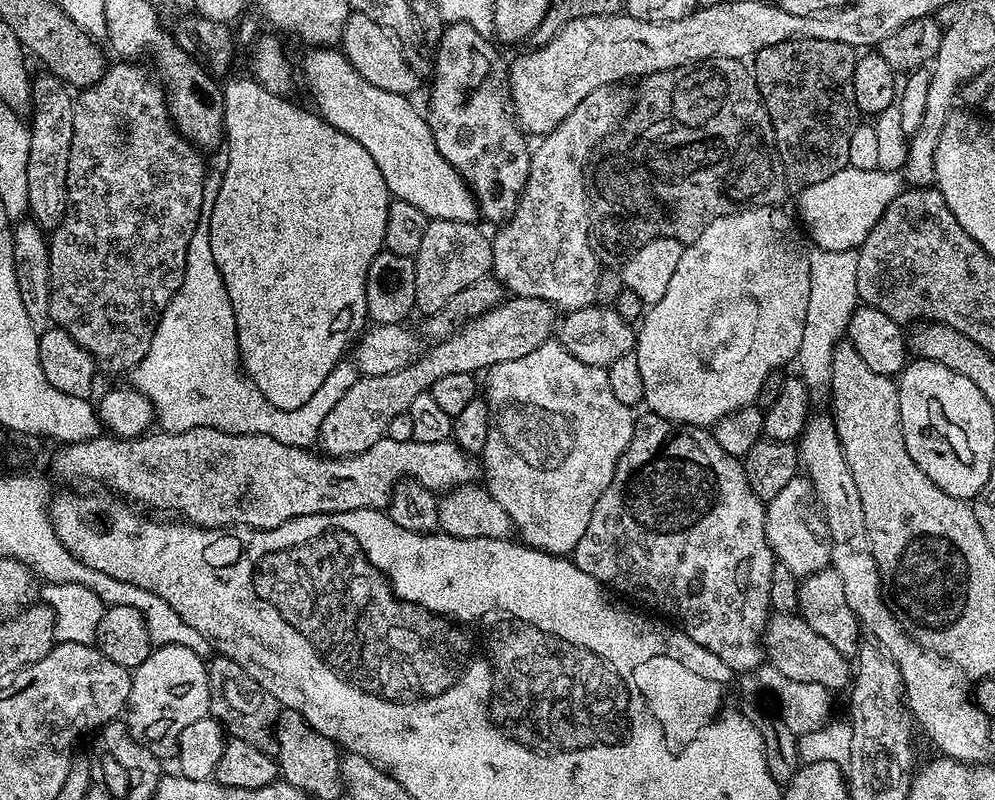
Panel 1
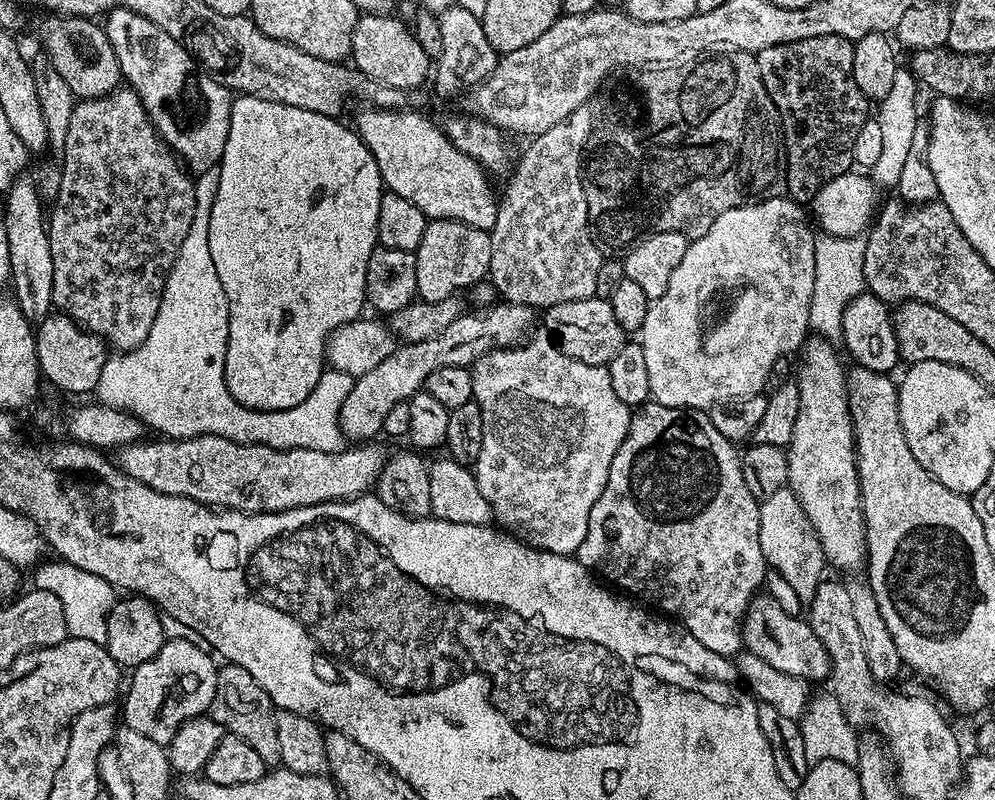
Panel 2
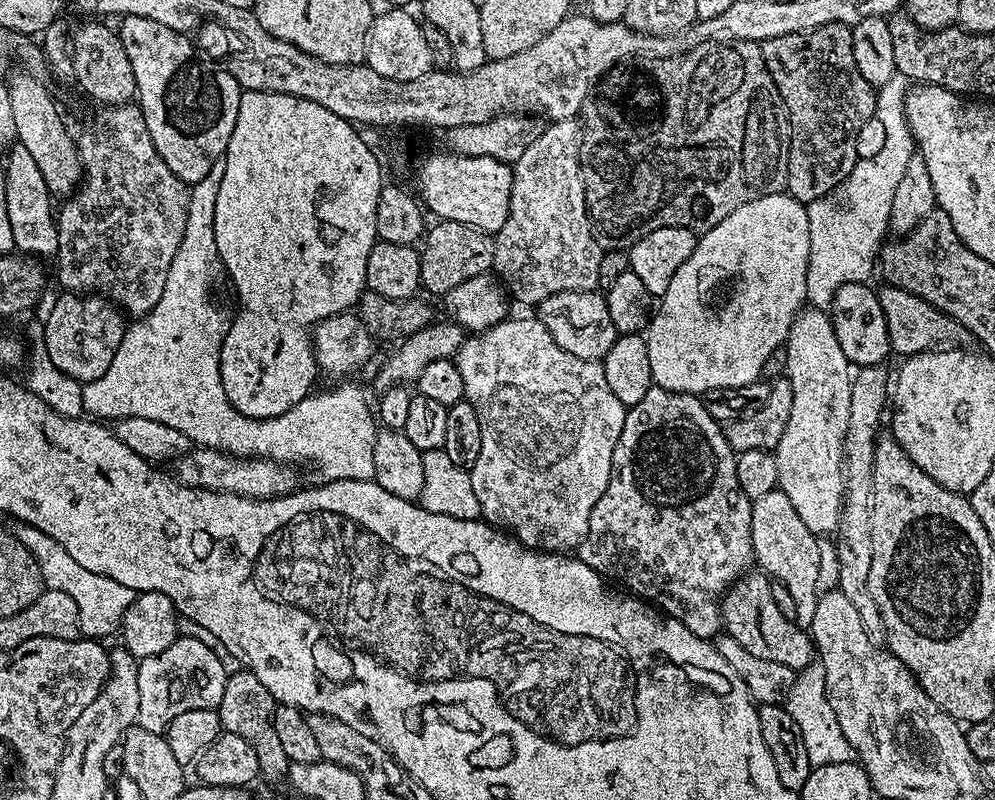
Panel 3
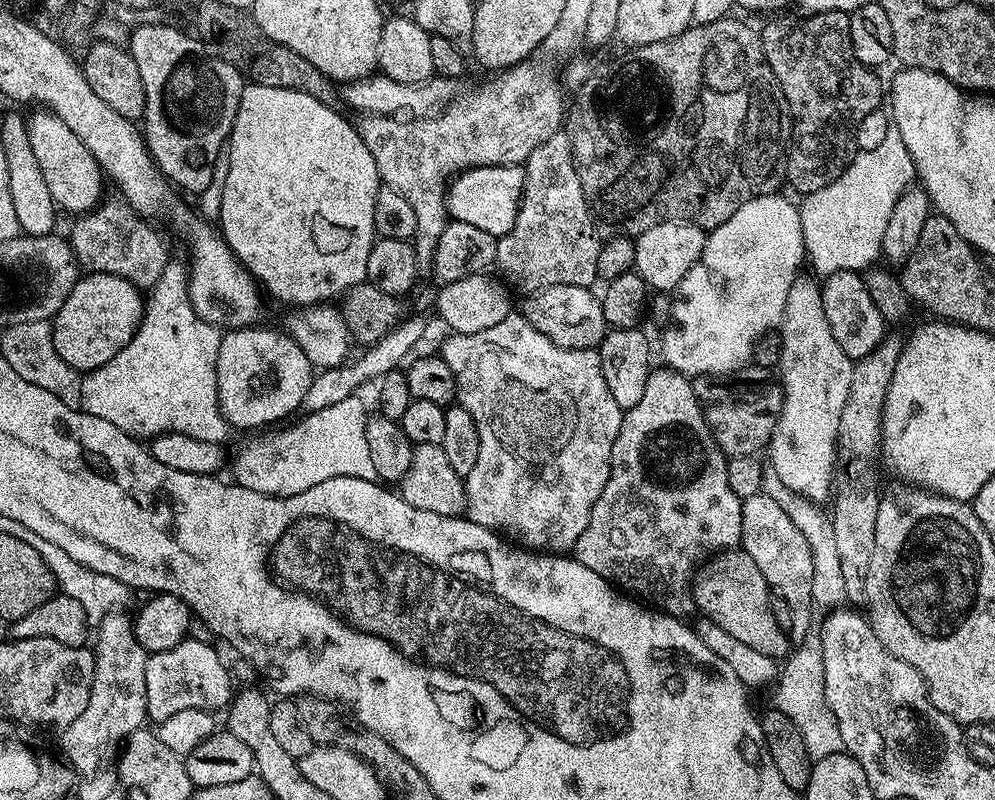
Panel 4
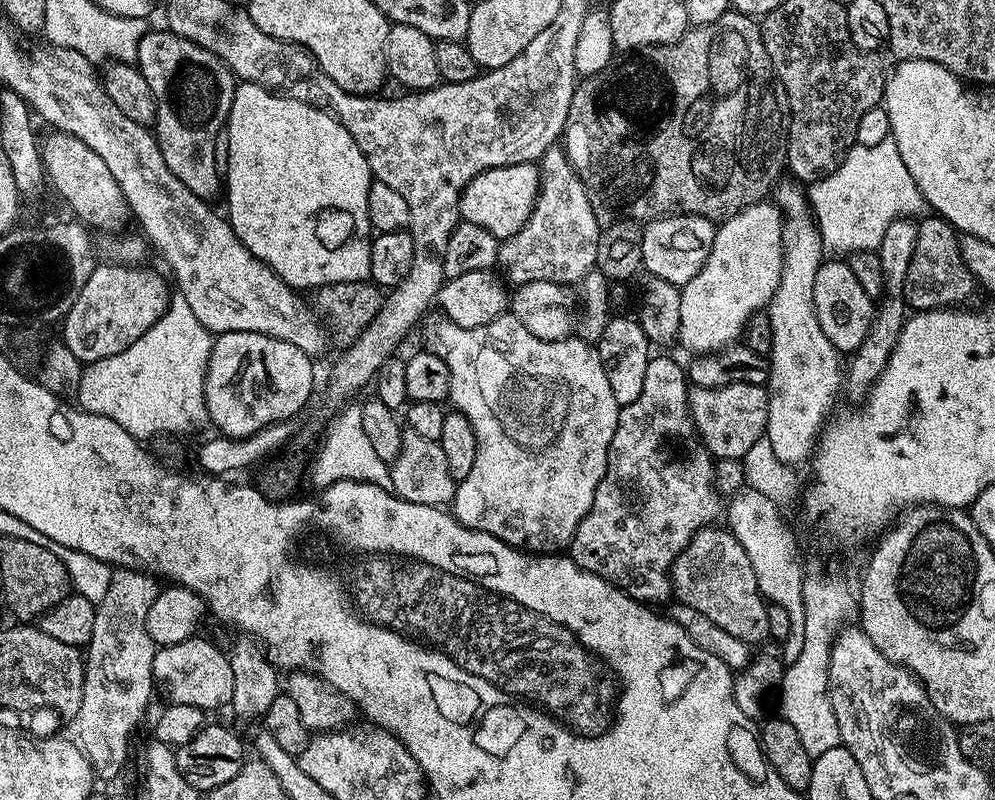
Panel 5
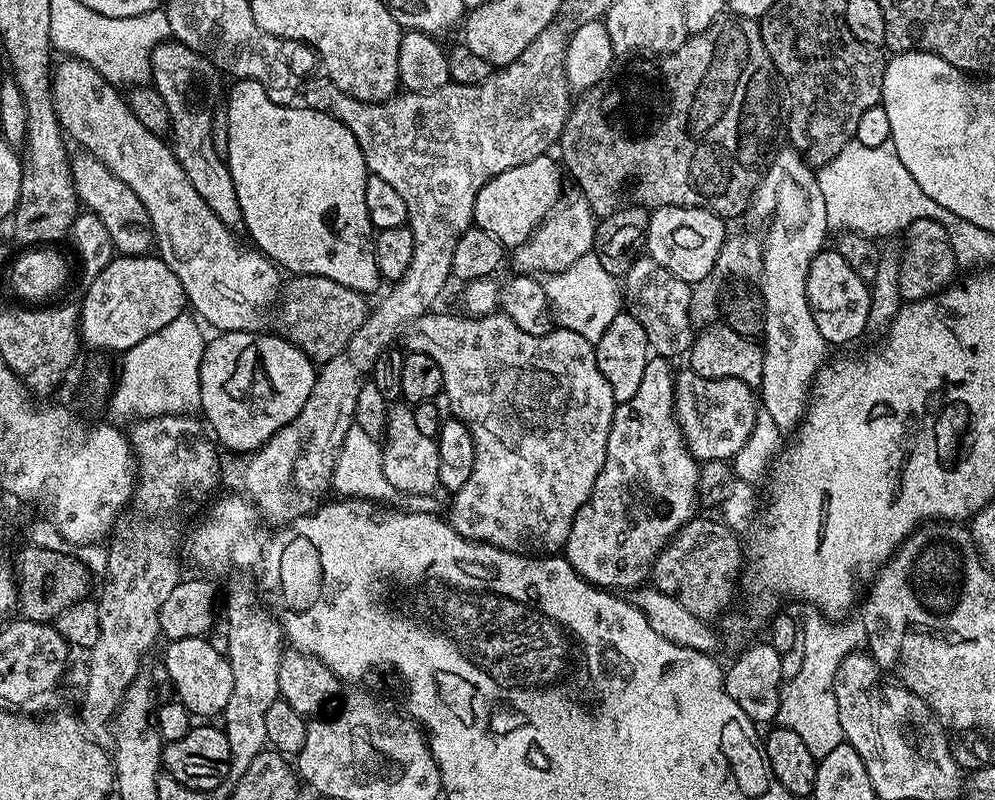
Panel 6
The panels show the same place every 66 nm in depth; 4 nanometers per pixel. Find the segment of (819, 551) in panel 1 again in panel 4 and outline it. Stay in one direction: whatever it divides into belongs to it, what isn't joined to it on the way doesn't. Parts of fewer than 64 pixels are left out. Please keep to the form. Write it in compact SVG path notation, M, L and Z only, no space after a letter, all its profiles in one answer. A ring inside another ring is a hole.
M763 490L753 496L745 496L742 500L742 538L740 539L742 551L754 558L758 570L762 570L762 578L766 578L769 589L774 590L775 595L788 607L788 620L786 616L786 631L793 641L799 642L806 638L806 634L813 631L812 612L814 605L810 594L810 578L814 578L814 558L810 554L810 542L806 542L802 530L790 522L786 510L774 502Z

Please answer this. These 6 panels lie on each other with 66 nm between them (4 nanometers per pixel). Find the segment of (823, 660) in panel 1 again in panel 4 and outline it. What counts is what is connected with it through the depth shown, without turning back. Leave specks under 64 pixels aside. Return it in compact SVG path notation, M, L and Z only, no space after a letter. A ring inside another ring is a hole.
M742 550L717 551L695 573L692 596L696 599L697 609L707 619L722 626L722 630L728 631L733 638L739 638L746 646L751 646L767 656L784 658L789 655L790 637L782 627L781 617L779 620L775 610L772 609L773 593L766 578L762 578L762 570L758 570L750 554Z

